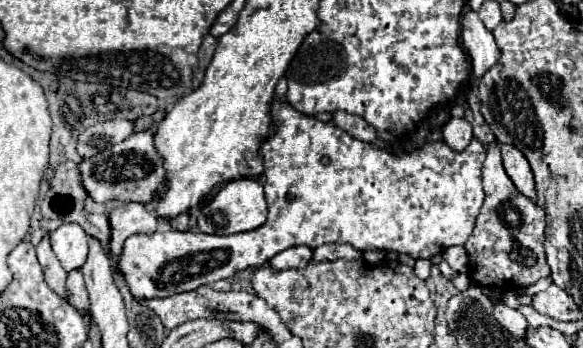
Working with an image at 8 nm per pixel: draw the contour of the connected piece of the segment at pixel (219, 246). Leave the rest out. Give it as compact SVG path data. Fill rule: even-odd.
M272 99L270 117L272 123L276 123L276 133L262 143L264 193L268 201L266 223L254 231L234 235L206 235L172 227L158 229L152 235L130 235L122 245L114 269L124 277L134 299L142 301L194 291L200 285L234 277L246 267L262 267L276 253L298 245L316 249L324 243L350 243L358 251L378 249L406 253L414 259L432 259L452 245L464 245L470 237L484 203L482 165L486 149L476 137L460 153L450 149L444 141L426 143L410 153L392 153L350 137L330 121L324 123L312 115L296 111L286 99ZM322 155L330 157L328 165L320 163Z

